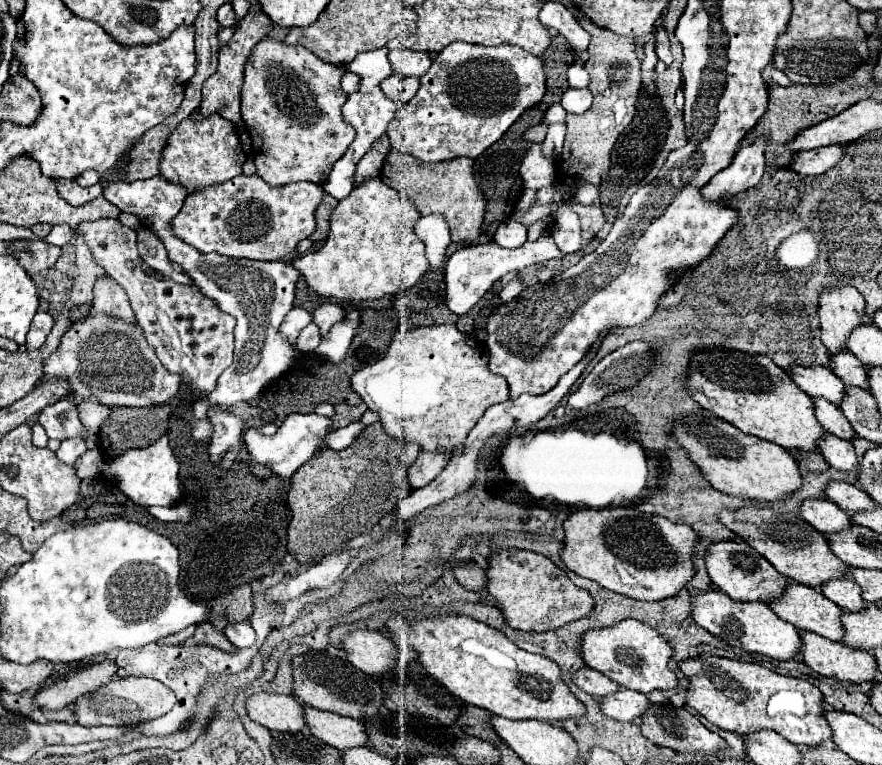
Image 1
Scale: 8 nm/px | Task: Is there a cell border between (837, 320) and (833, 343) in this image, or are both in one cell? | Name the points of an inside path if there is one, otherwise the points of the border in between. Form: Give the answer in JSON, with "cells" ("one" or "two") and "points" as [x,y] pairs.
{"cells":"one","points":[[838,333]]}

